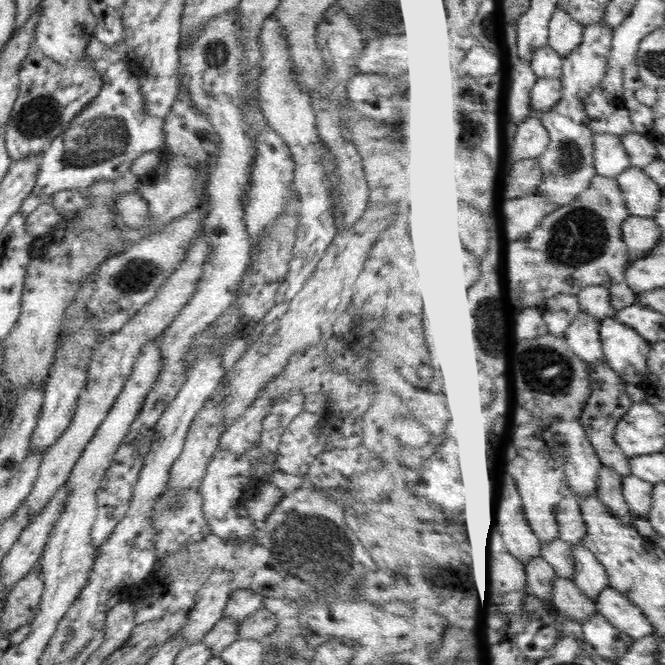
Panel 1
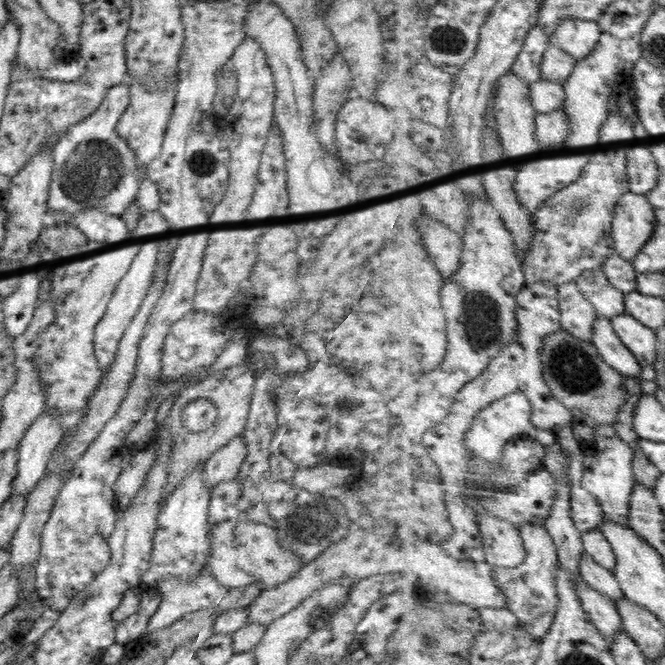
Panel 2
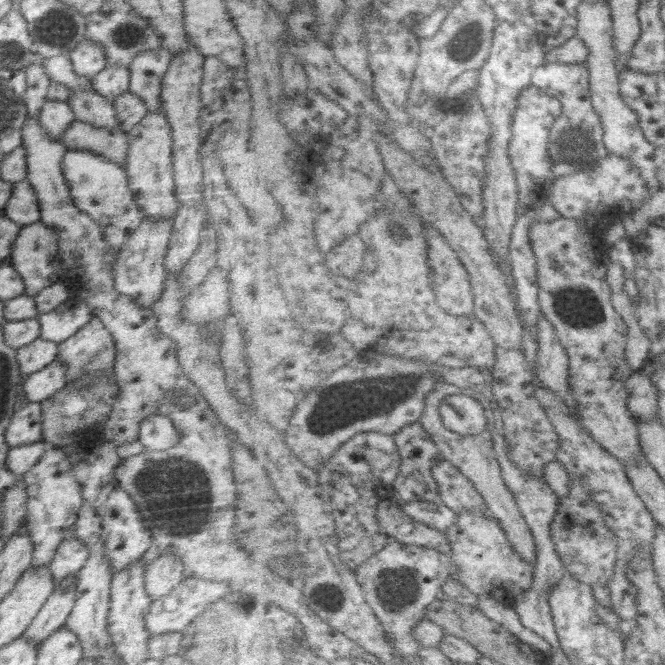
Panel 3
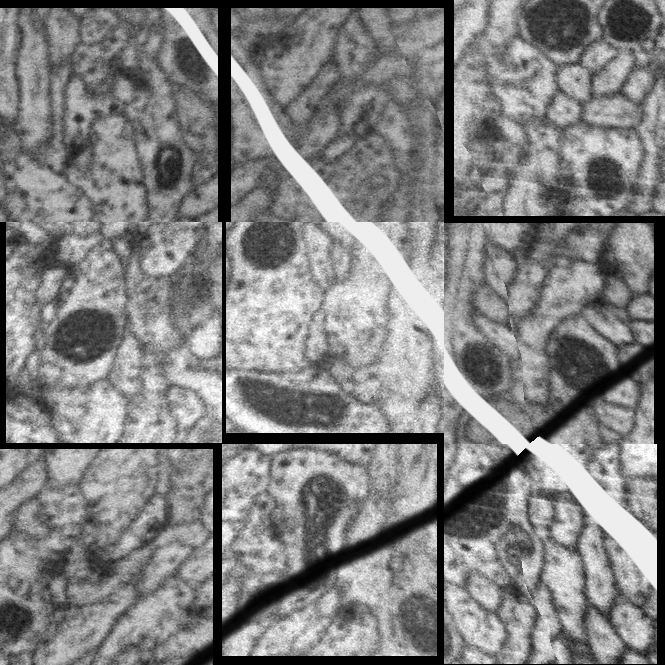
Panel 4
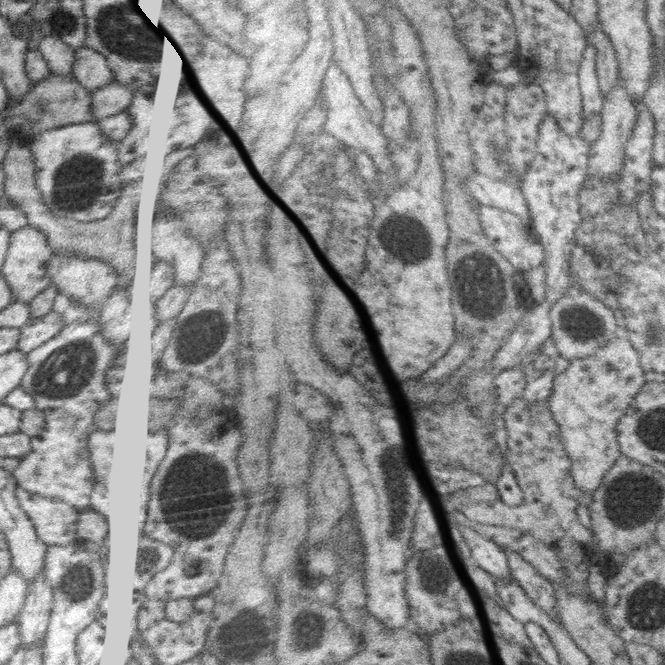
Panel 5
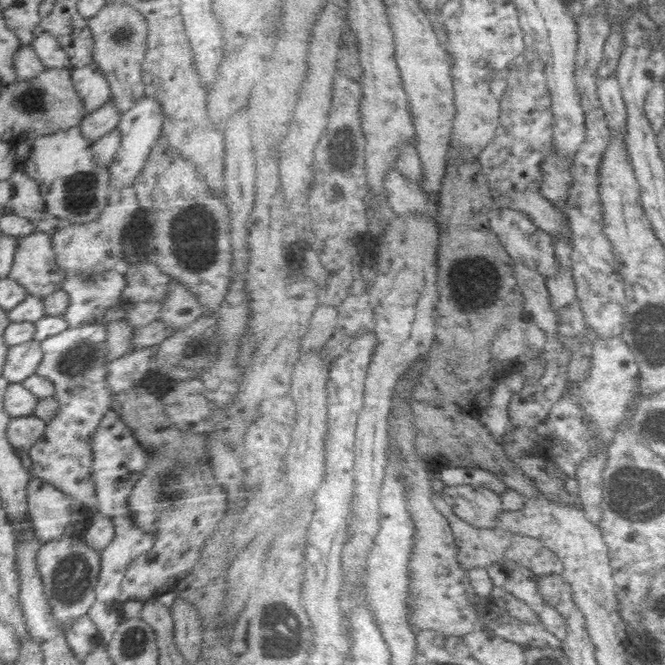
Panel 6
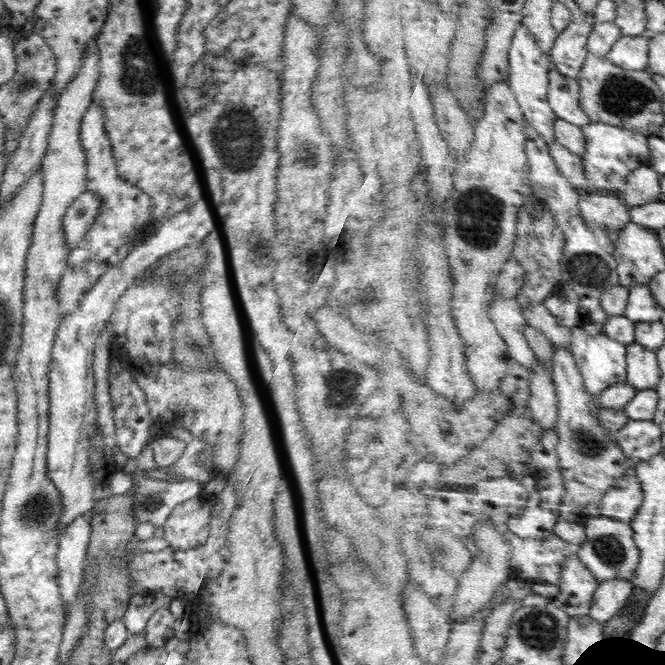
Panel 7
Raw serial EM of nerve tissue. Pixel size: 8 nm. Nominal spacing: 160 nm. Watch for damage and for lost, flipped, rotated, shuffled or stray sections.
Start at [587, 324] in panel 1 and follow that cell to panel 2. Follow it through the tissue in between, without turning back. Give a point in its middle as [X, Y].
[612, 349]

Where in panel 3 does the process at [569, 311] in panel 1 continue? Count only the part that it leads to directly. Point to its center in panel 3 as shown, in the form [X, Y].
[88, 351]

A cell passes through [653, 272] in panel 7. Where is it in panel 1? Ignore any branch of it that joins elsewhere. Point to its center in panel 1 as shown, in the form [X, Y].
[644, 234]

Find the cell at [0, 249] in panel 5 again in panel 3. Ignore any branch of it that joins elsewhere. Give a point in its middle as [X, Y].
[1, 232]

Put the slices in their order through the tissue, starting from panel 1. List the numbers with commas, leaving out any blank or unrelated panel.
1, 2, 3, 4, 5, 6, 7

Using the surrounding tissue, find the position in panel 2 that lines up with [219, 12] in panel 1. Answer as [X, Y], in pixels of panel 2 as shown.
[229, 37]

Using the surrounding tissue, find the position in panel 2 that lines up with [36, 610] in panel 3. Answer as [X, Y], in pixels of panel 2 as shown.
[631, 595]

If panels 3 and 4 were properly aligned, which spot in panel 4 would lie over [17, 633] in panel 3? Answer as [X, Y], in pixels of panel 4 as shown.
[616, 623]

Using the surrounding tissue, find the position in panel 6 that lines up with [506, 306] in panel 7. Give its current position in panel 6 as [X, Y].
[169, 319]

